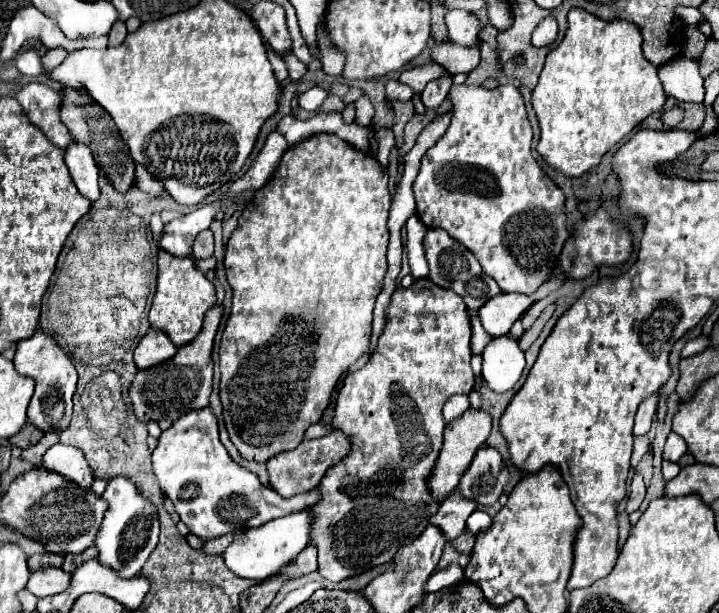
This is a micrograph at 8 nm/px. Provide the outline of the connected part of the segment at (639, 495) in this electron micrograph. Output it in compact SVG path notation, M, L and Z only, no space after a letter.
M634 473L632 483L630 483L630 497L628 497L628 503L626 503L626 513L632 513L640 507L642 499L644 499L644 493L646 493L646 485L642 481L642 475Z

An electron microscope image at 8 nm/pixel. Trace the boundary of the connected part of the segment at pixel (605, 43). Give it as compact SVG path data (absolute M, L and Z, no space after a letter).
M572 9L568 13L568 29L562 43L548 53L538 85L532 91L532 105L542 129L536 151L554 169L568 177L580 177L582 173L596 167L602 155L620 143L638 123L650 113L662 109L666 93L656 75L656 67L642 55L642 35L630 21L602 21L592 17L584 9Z

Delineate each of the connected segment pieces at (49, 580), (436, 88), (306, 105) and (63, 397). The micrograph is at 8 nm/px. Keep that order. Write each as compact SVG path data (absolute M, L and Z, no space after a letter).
M40 567L38 571L30 573L26 589L36 597L50 597L62 593L68 587L70 573L56 569L56 567Z
M444 73L442 77L430 81L426 85L426 89L420 93L424 107L438 107L444 101L444 97L448 95L450 87L452 87L452 75L450 73Z
M312 87L308 91L304 91L300 95L300 107L306 109L306 111L316 111L326 99L328 99L328 91L322 89L322 87Z
M38 329L32 337L18 343L18 349L14 355L14 367L20 375L32 377L36 383L34 395L28 405L28 421L34 427L42 429L44 433L58 433L66 429L72 419L72 397L76 391L78 375L72 361L56 345L56 341Z

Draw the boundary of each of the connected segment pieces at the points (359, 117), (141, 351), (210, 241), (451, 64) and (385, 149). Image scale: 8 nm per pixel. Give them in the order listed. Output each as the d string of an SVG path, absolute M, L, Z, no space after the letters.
M362 93L362 97L356 101L356 123L366 127L372 123L372 117L374 117L374 107L372 107L368 95Z
M148 329L148 333L140 339L140 343L134 351L134 361L136 361L138 369L144 369L144 367L148 369L156 363L170 359L176 351L178 351L178 347L168 339L168 335L164 331Z
M206 229L202 231L196 241L194 241L194 257L210 257L214 253L214 237L212 237L212 231Z
M448 41L432 49L432 59L438 65L442 65L446 71L456 75L456 73L470 73L472 69L476 69L480 61L480 53L476 47L462 47Z
M383 128L374 132L374 137L378 143L376 158L380 161L382 167L388 167L390 151L396 144L394 134L391 129Z

